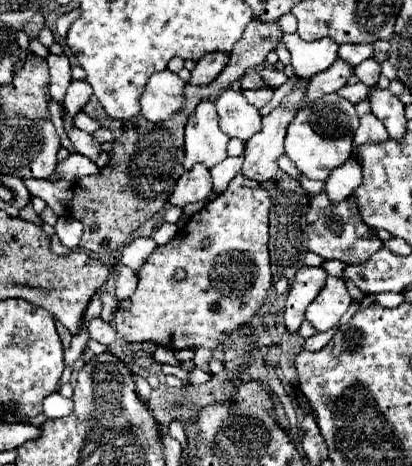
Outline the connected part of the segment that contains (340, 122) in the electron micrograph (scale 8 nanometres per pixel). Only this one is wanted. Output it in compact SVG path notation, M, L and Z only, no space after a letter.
M325 94L317 102L303 106L295 120L287 128L285 136L285 154L293 160L297 170L311 178L325 182L333 168L341 166L351 158L353 152L353 134L359 126L359 116L353 104L337 94Z

